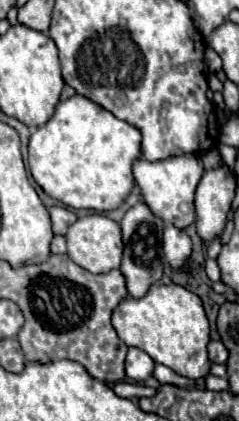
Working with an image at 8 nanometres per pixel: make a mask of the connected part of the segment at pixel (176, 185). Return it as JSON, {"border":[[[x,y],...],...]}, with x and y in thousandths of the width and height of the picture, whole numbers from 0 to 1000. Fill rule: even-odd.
{"border":[[[778,363],[753,373],[711,373],[644,387],[611,378],[577,378],[561,387],[561,425],[569,439],[594,449],[611,487],[636,496],[644,511],[661,511],[695,530],[720,530],[745,544],[778,544],[820,525],[812,454],[837,435],[845,411],[854,411],[854,387],[820,363]]]}

